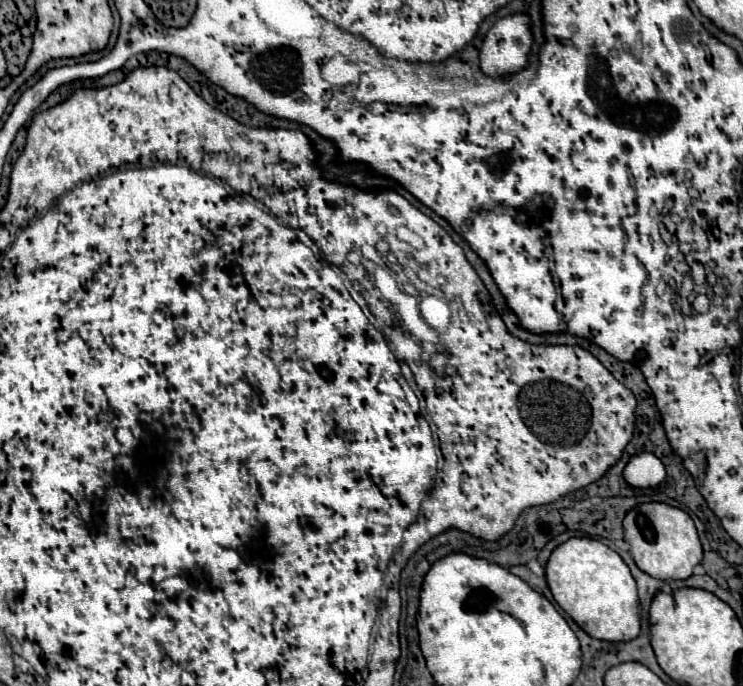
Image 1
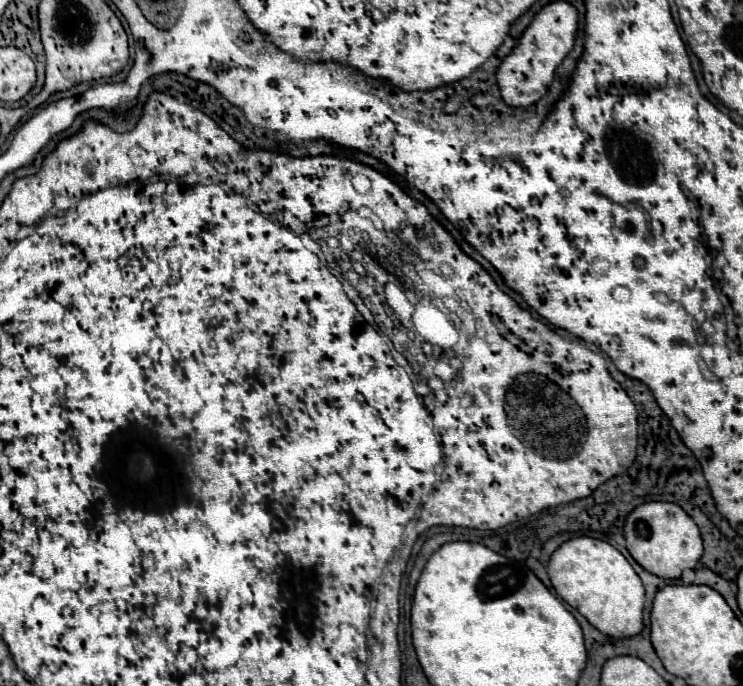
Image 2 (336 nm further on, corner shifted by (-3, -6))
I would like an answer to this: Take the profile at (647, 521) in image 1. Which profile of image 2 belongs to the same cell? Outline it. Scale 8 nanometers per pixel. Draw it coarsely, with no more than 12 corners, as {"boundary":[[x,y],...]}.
{"boundary":[[672,502],[626,516],[626,548],[650,574],[680,578],[703,554]]}

